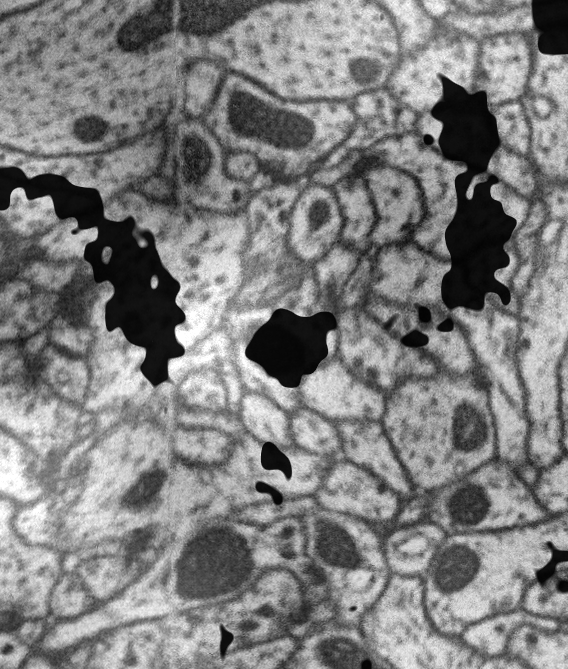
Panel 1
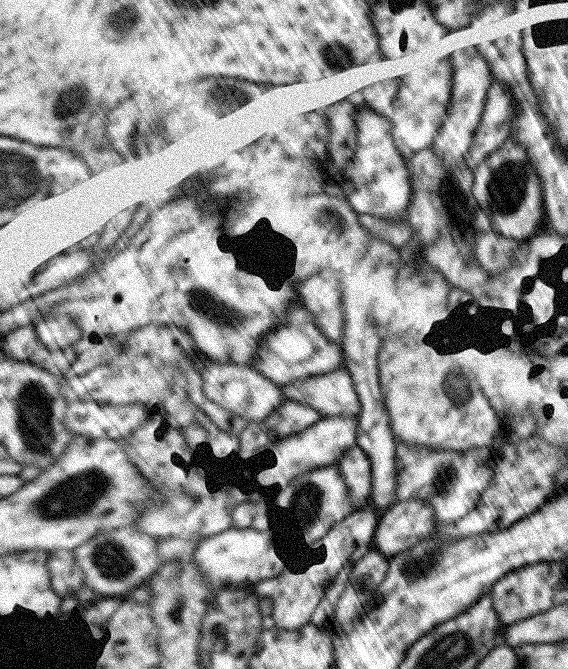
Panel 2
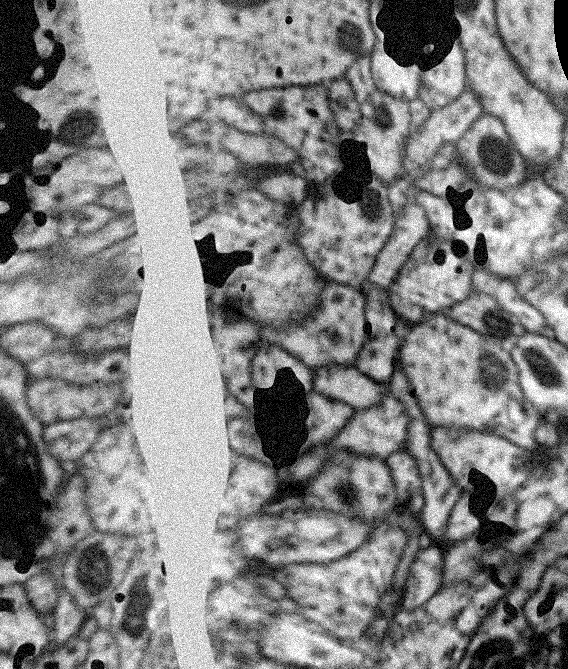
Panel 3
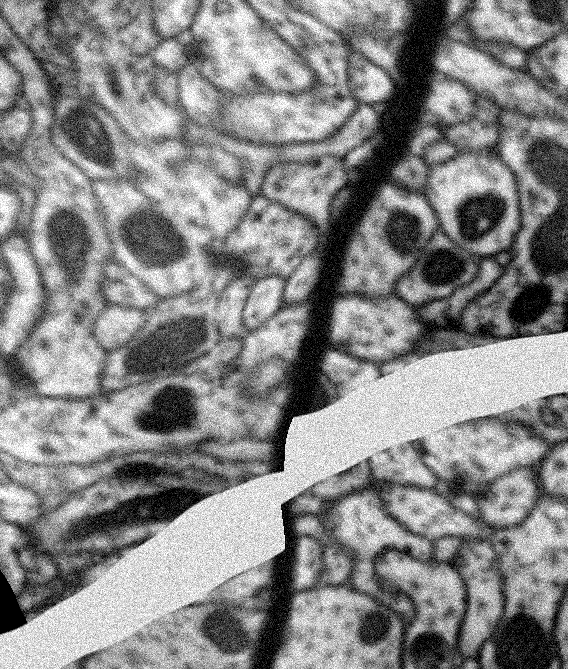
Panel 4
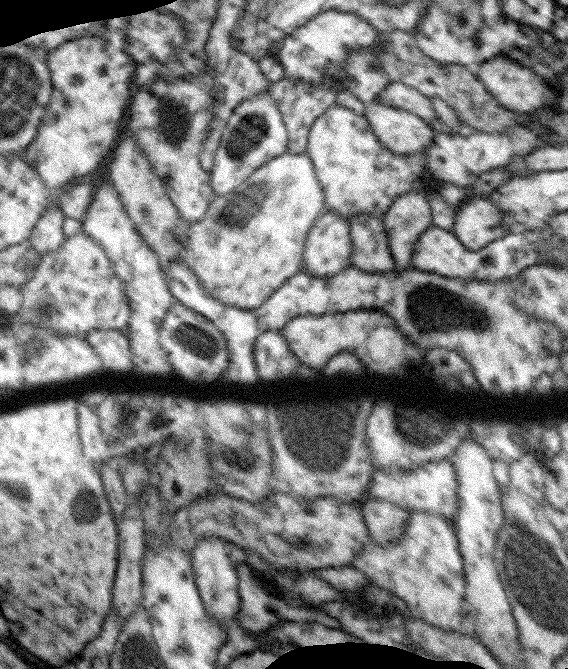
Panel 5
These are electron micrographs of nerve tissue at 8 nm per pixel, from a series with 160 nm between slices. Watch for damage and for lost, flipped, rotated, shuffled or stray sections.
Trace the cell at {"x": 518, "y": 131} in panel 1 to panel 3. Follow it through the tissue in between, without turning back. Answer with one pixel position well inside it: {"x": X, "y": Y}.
{"x": 488, "y": 153}

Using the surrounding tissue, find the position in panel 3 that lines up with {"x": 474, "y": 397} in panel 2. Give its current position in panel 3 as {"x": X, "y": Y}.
{"x": 518, "y": 393}

